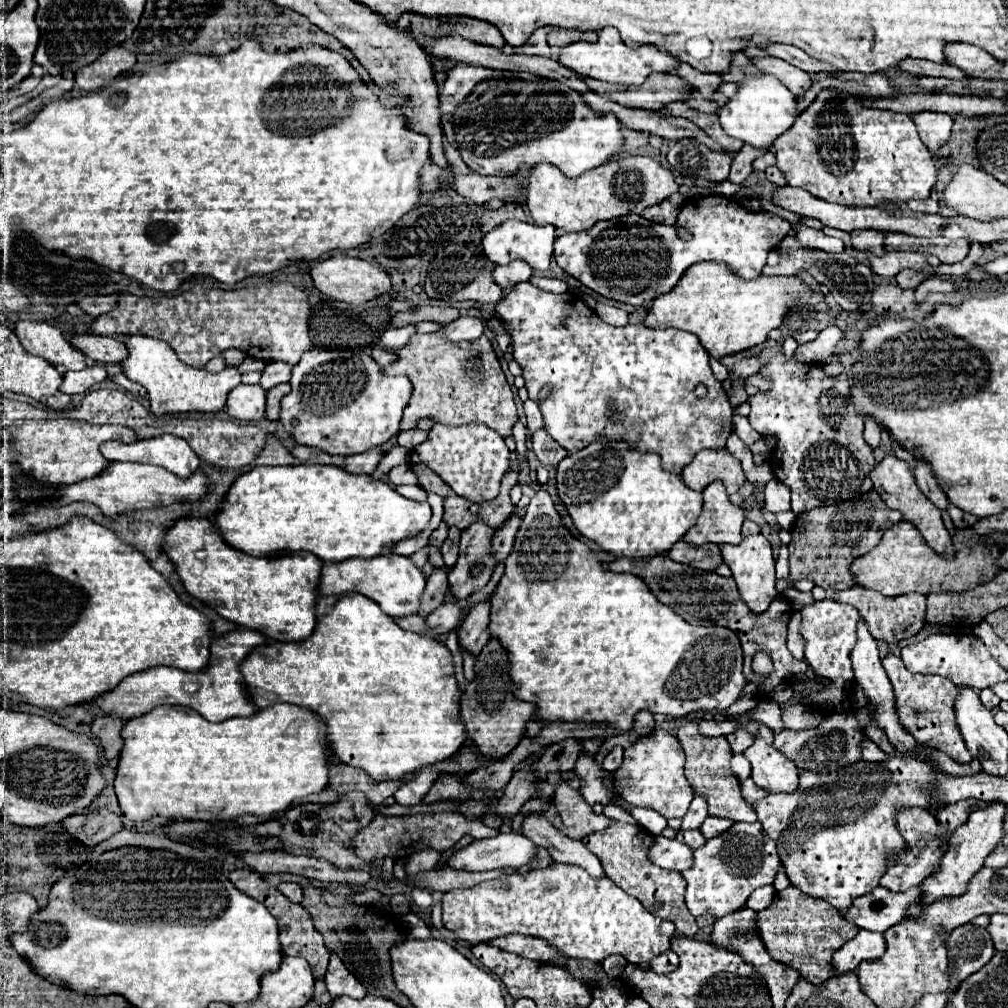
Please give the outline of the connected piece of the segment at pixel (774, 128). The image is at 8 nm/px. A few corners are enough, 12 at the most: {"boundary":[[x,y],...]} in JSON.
{"boundary":[[771,73],[747,75],[717,111],[721,127],[767,147],[797,117]]}

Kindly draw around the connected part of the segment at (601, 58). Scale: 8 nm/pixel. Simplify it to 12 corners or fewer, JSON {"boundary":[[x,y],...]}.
{"boundary":[[615,27],[561,49],[561,65],[597,81],[641,85],[677,59],[629,47]]}

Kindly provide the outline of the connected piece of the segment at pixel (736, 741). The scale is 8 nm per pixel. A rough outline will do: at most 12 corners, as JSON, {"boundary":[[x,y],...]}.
{"boundary":[[743,729],[727,735],[733,753],[753,743],[753,735]]}

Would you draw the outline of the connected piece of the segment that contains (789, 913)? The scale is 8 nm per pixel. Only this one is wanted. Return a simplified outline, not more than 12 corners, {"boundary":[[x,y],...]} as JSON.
{"boundary":[[793,885],[757,913],[771,957],[819,985],[859,931]]}

